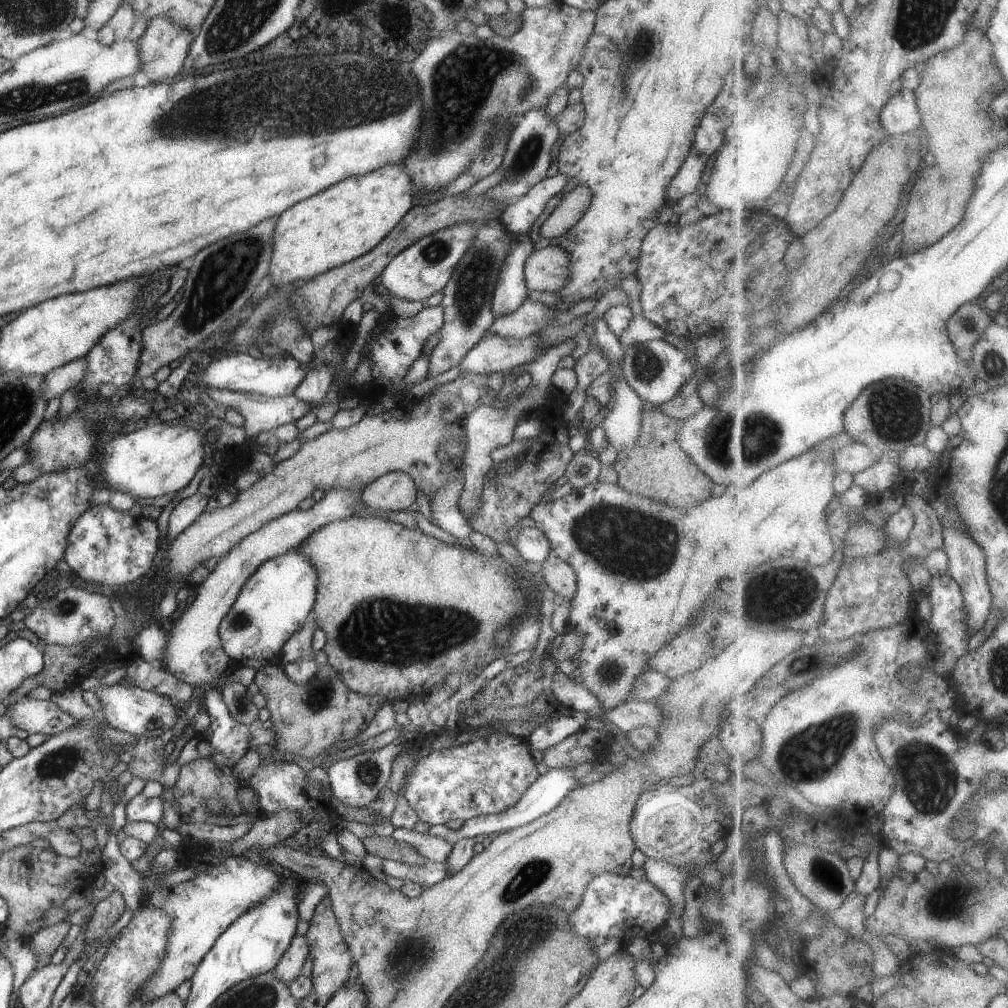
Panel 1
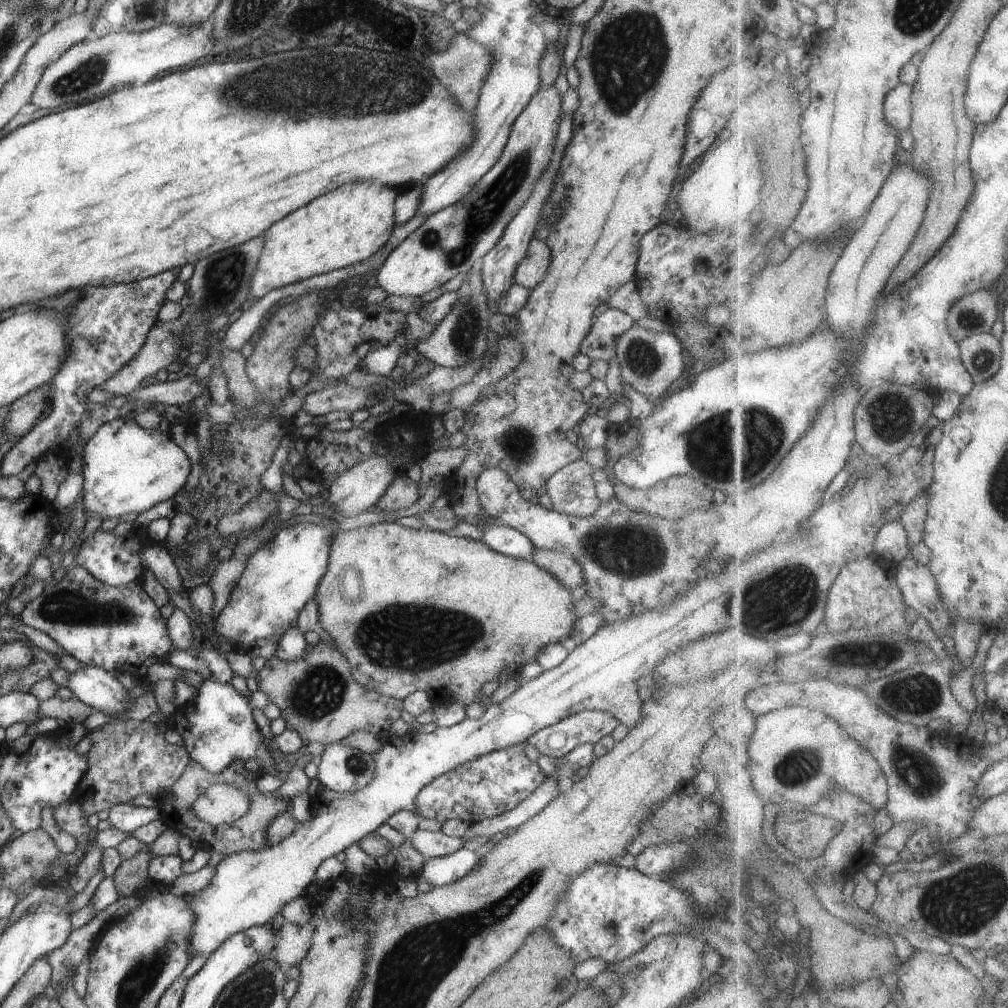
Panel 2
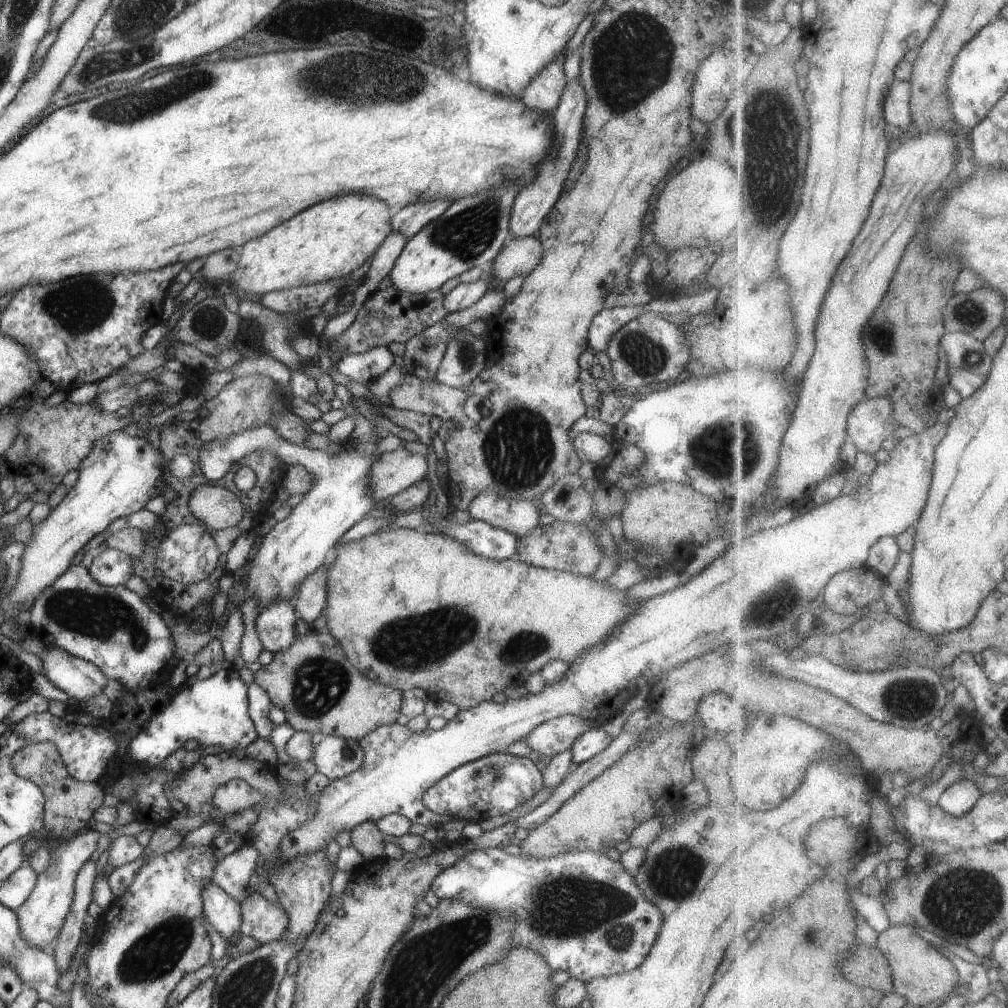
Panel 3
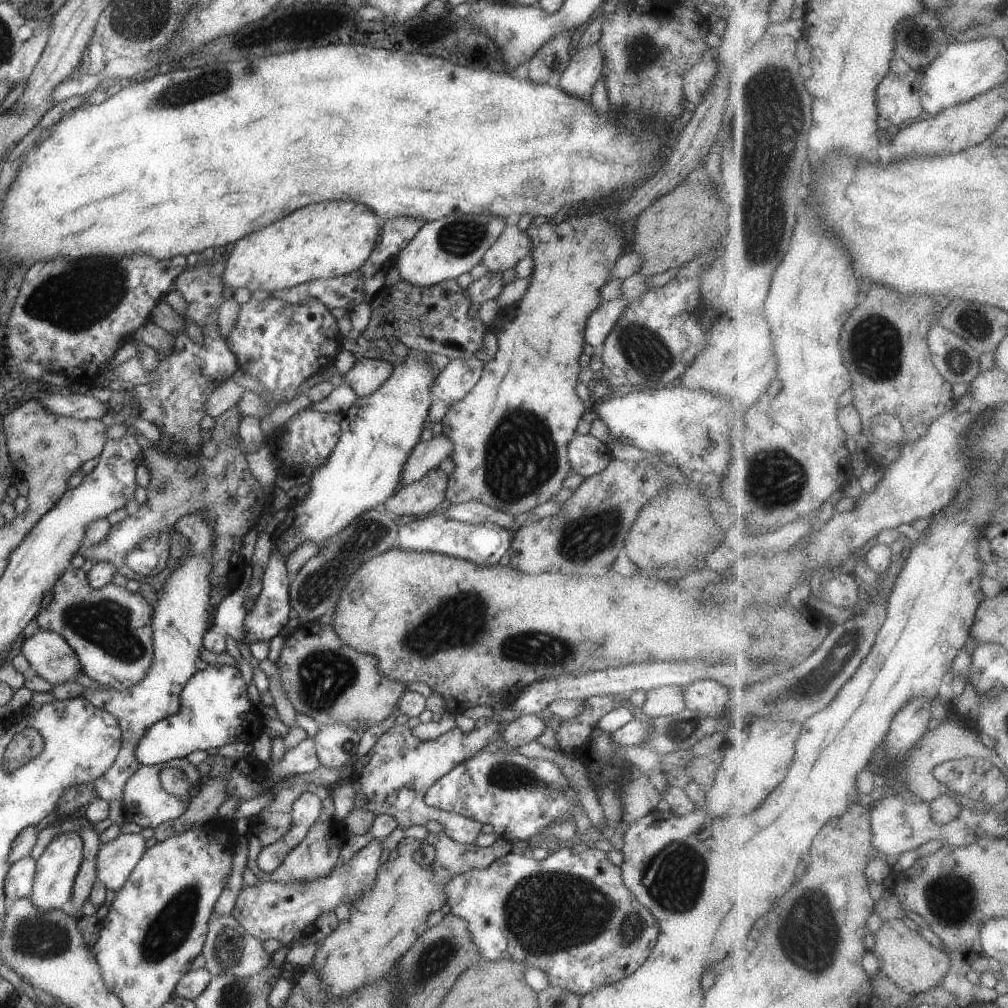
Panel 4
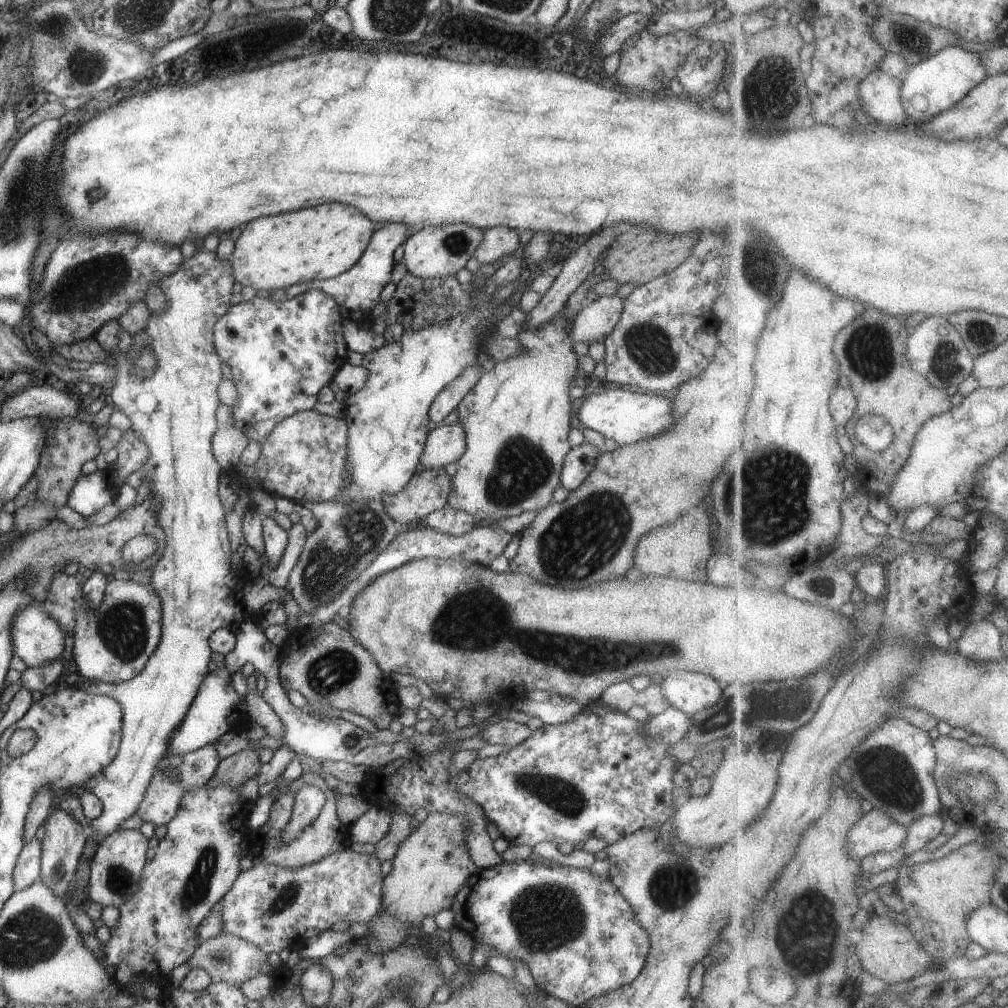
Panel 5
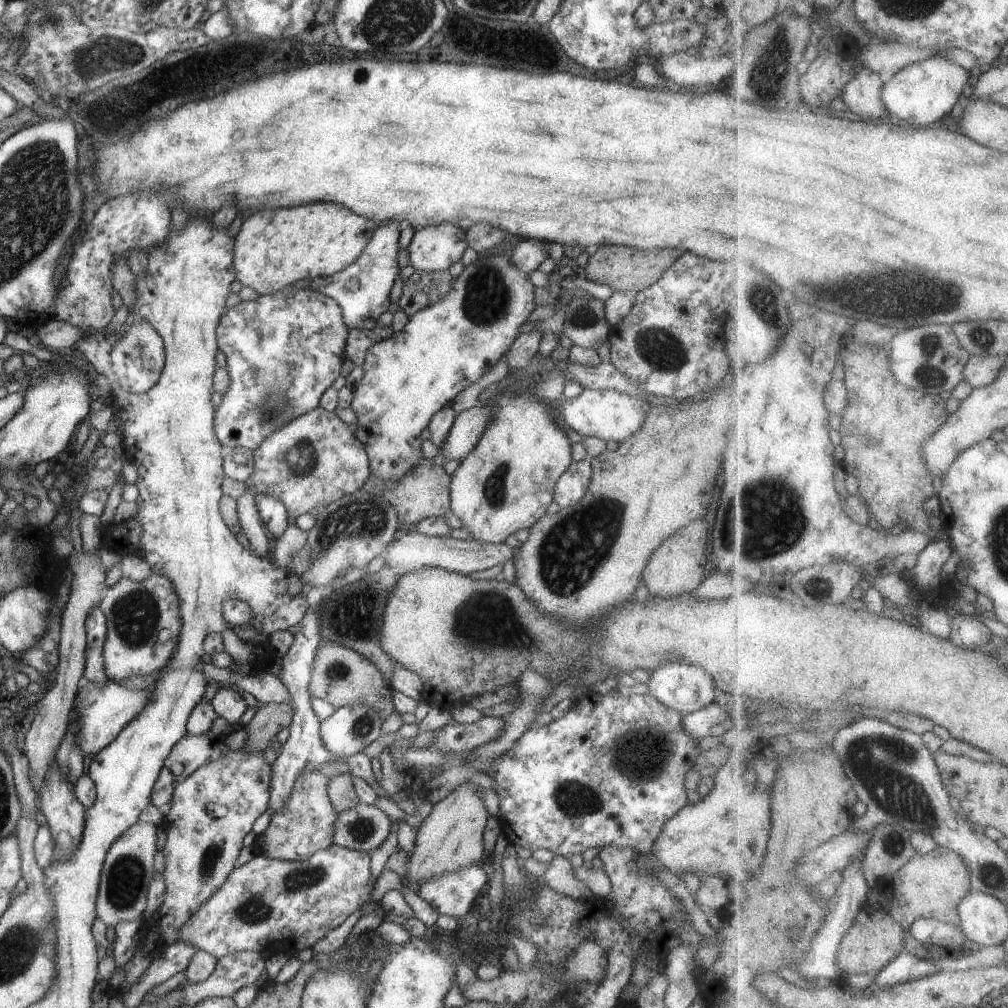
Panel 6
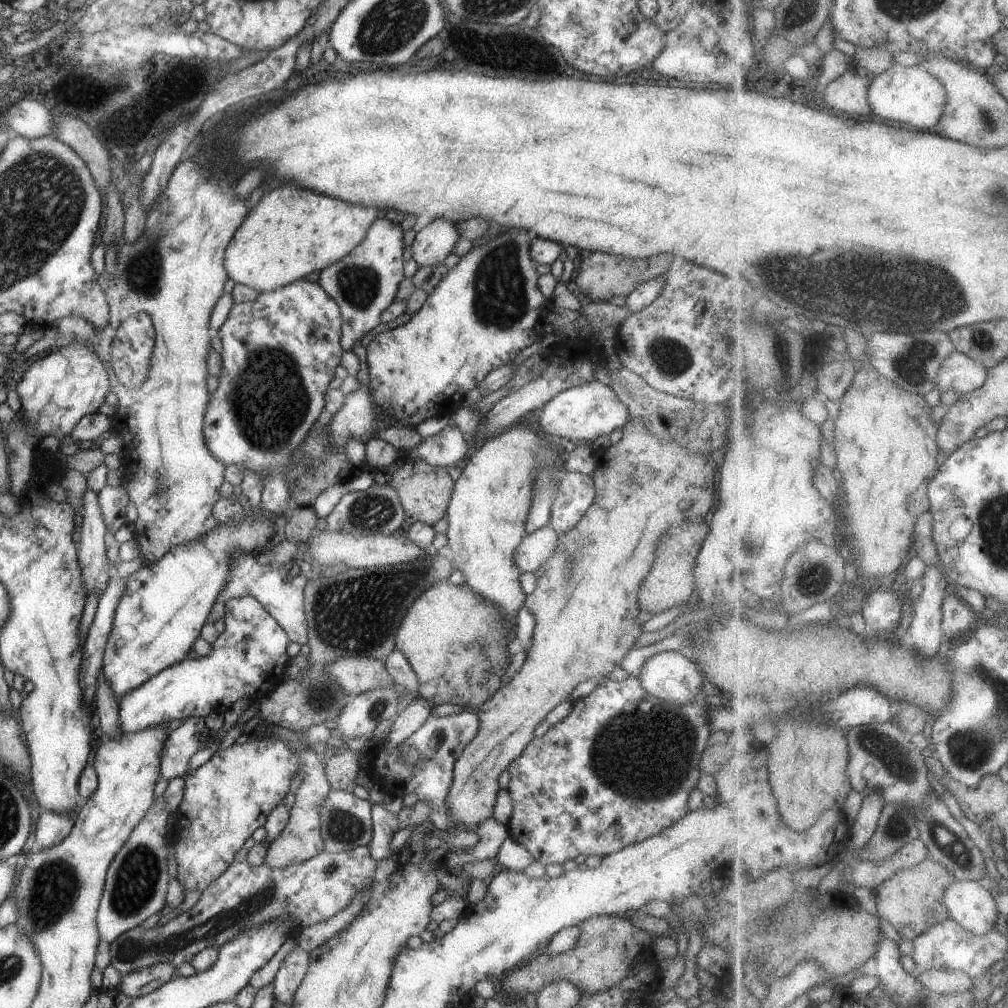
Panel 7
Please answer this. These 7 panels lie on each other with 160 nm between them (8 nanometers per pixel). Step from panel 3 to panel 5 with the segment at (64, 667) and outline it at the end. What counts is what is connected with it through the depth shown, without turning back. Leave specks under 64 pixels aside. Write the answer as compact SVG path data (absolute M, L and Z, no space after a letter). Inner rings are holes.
M31 601L14 617L12 625L13 653L26 663L27 668L45 667L62 657L66 646L66 634L60 629L60 625L47 615L44 603Z

